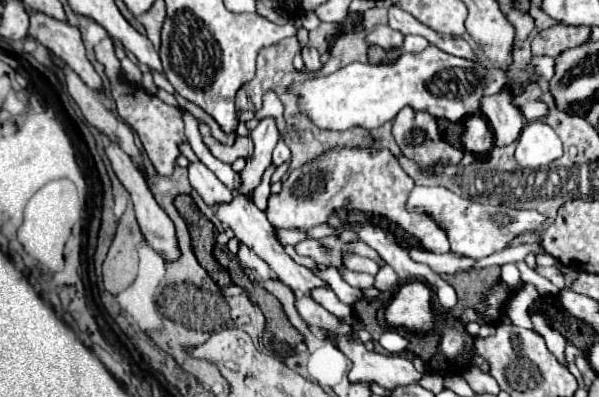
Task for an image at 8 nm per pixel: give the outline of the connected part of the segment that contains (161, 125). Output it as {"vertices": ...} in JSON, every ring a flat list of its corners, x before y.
{"vertices":[[105,38,95,46,95,58,97,58,97,62,101,62,105,66,105,74,111,82,111,96,117,104,117,114,137,132,137,136,141,138,143,150,145,150,147,158,151,160,153,168,161,176,169,176,175,168,175,158,179,154,179,144,185,142,181,116,177,114,175,108,167,106,157,96,149,96,141,86,129,84,121,78,121,64,119,64,119,58,115,56,115,48,113,48,111,38]]}

